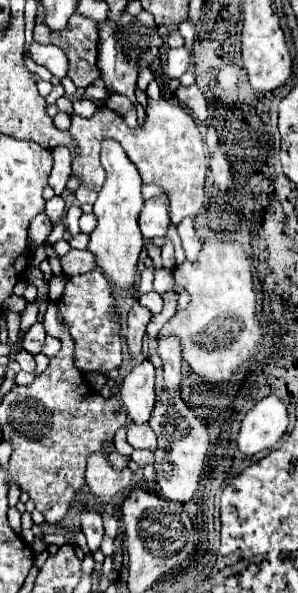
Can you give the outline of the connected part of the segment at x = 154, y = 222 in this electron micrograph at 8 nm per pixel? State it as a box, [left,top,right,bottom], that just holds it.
[139,197,169,239]

